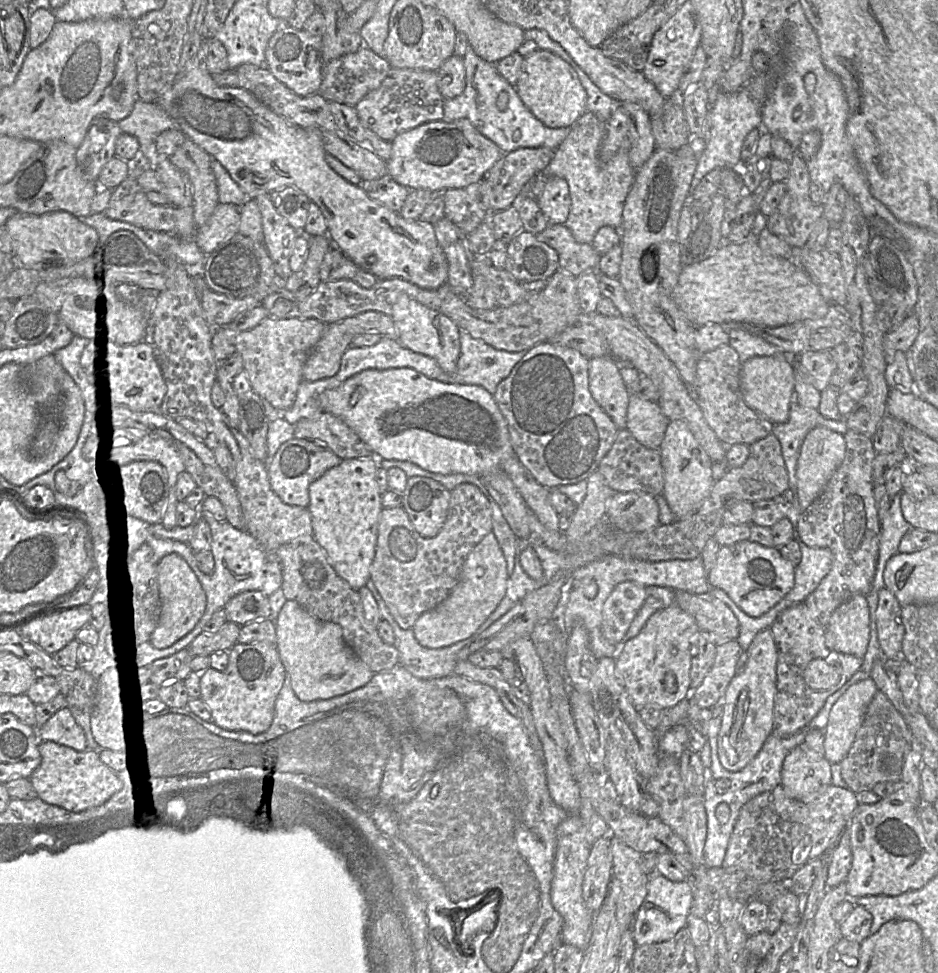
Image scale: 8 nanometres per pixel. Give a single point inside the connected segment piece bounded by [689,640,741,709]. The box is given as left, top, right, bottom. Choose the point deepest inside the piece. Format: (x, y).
(711, 691)

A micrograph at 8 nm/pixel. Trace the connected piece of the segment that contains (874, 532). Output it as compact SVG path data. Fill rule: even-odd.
M848 430L844 438L847 445L845 459L821 496L803 511L797 528L801 540L808 547L831 551L832 567L805 600L784 610L770 627L777 649L772 733L778 737L789 737L807 726L827 698L861 670L863 664L863 658L831 651L825 644L825 628L832 613L851 597L867 596L871 591L881 537L872 480L873 461L877 456L872 438L854 430ZM815 659L825 659L831 666L838 663L841 668L839 682L826 691L814 691L804 680L804 670Z

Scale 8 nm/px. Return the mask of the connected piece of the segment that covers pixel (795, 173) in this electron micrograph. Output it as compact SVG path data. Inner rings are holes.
M795 152L790 163L789 176L786 179L787 190L775 211L769 216L766 227L796 250L806 246L810 235L824 214L824 205L816 205L810 198L811 178L806 162Z

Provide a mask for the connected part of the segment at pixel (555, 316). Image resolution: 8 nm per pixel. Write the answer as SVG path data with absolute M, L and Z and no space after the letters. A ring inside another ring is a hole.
M560 269L548 279L542 291L530 292L527 298L514 305L476 310L450 288L439 311L454 321L460 330L497 350L508 352L528 351L541 342L549 341L567 327L577 324L577 318L583 312L577 295L577 277Z

